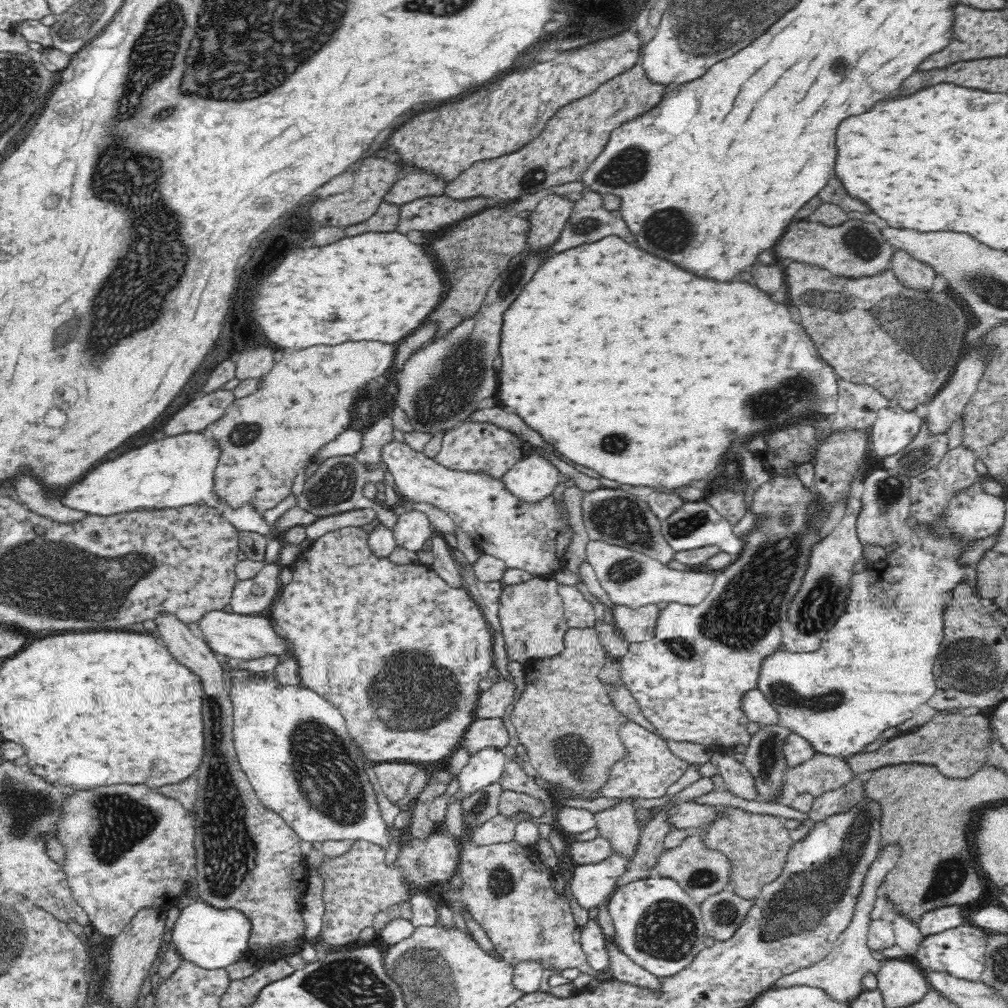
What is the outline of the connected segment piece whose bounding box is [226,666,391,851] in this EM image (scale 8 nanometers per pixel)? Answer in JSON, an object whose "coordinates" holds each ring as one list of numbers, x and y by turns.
{"coordinates":[[239,666,232,667,226,671,227,685,226,690,229,694,229,699,232,705,233,718,233,740,234,749,237,753,237,758,243,772,247,775,252,783,253,789,256,791,257,798,273,812,278,813,285,823,299,836,301,840,309,842,324,842,327,840,367,840,369,843,382,845,382,848,387,851,391,838,386,831,386,826,380,813,376,794,372,788,364,768,356,766,354,760,362,758,360,748,354,744,354,740,347,732,344,717,341,712,332,706,324,697,317,695,313,690,300,685,282,685,276,681,276,676,256,676,250,670,242,670]]}

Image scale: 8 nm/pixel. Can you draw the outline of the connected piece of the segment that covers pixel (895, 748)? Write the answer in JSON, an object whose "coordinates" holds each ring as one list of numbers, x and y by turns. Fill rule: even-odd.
{"coordinates":[[943,711,930,718,923,725,916,726,907,733,888,739,884,746,880,746,874,752,852,754,852,756,842,760,845,760,852,775,876,771,888,765,916,763,932,764,940,768,942,775,948,776,948,778,968,778,972,774,976,774,976,770,982,762,986,763,986,752,991,747,987,742,990,741,991,734,988,718,985,718,980,712,970,716,962,716,962,714,952,713,951,711],[956,736,962,738,973,737,977,741,974,744,974,752,978,752,978,754,974,754,972,758,950,758,950,750,954,750,956,746,954,744,944,744,944,742,950,742,950,738,956,738]]}

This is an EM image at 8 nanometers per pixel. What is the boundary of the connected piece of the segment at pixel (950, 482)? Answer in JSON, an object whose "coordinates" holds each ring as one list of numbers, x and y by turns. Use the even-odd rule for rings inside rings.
{"coordinates":[[966,445,951,448,942,460,932,468,910,478,910,518,921,523,930,523,944,510,949,498,958,490,967,487,978,477,974,464,978,462,978,455]]}

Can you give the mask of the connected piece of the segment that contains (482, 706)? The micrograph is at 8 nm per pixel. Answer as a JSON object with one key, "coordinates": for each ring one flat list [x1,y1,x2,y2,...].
{"coordinates":[[496,678,493,686,482,691,476,704,475,716,478,719,502,718,506,716,506,708,516,698,516,682]]}

